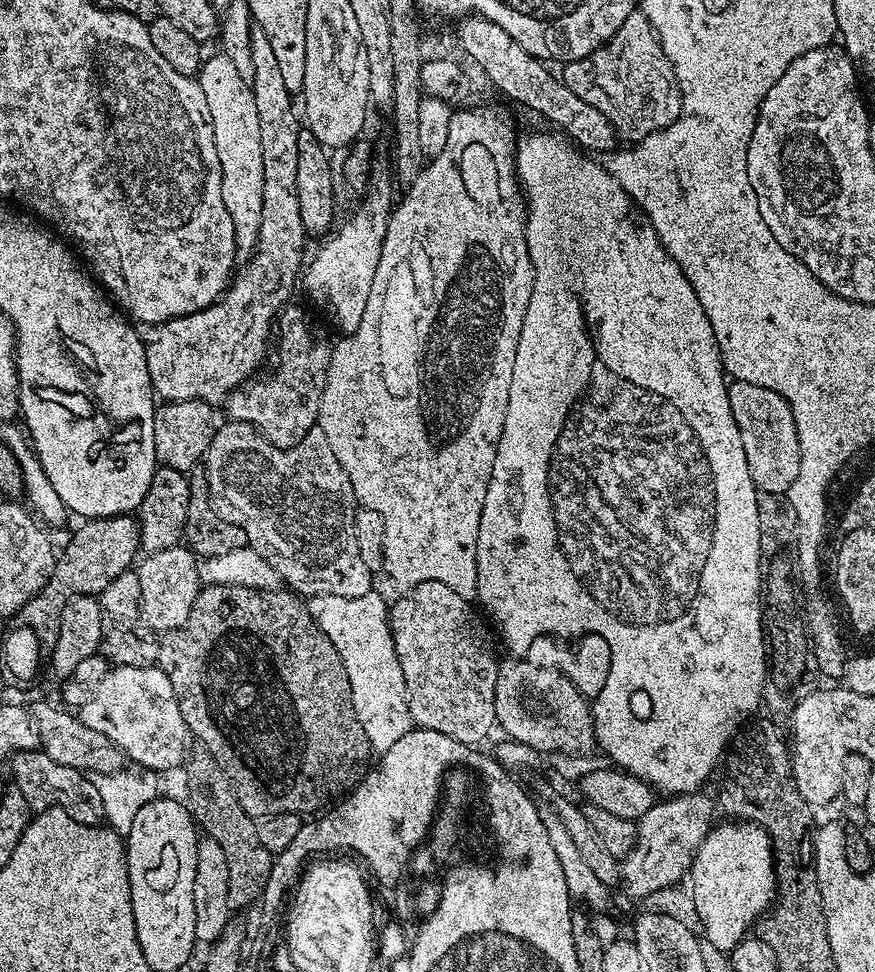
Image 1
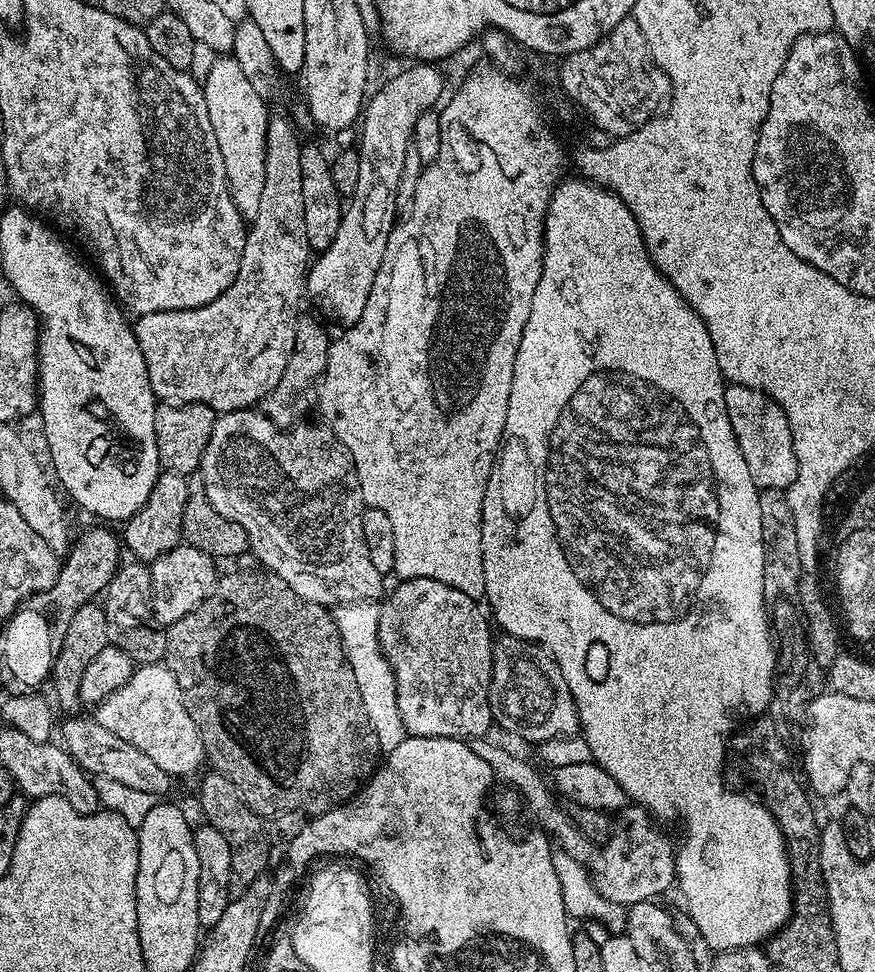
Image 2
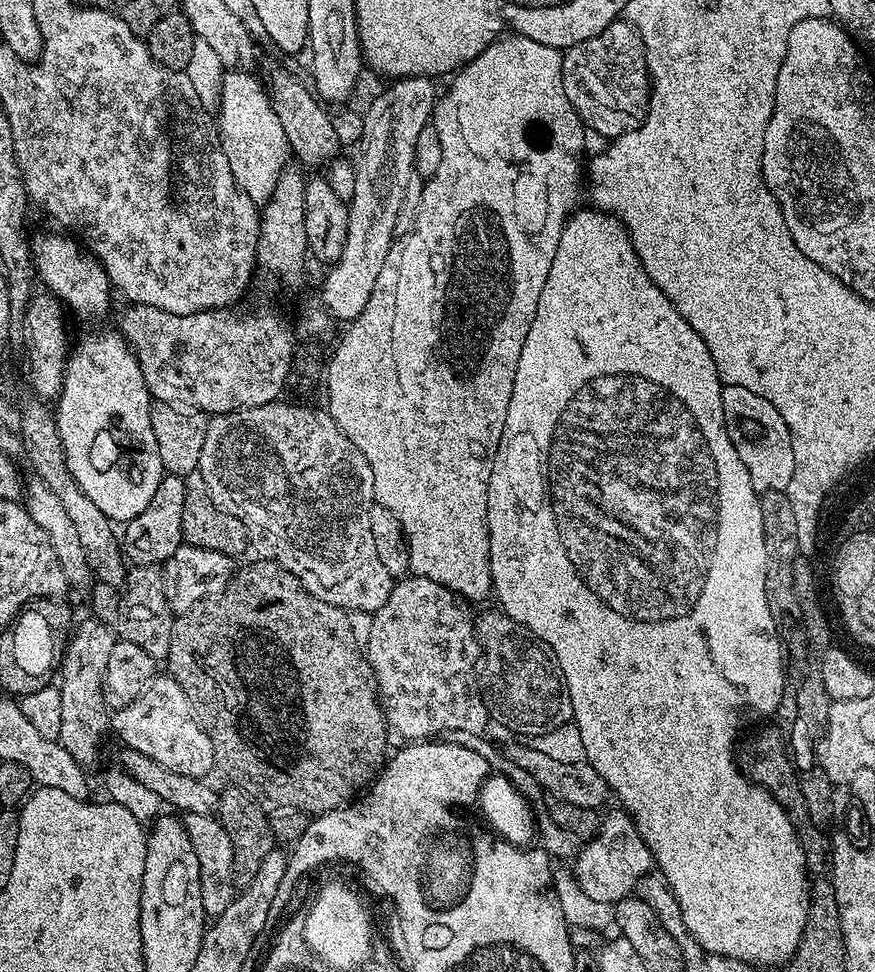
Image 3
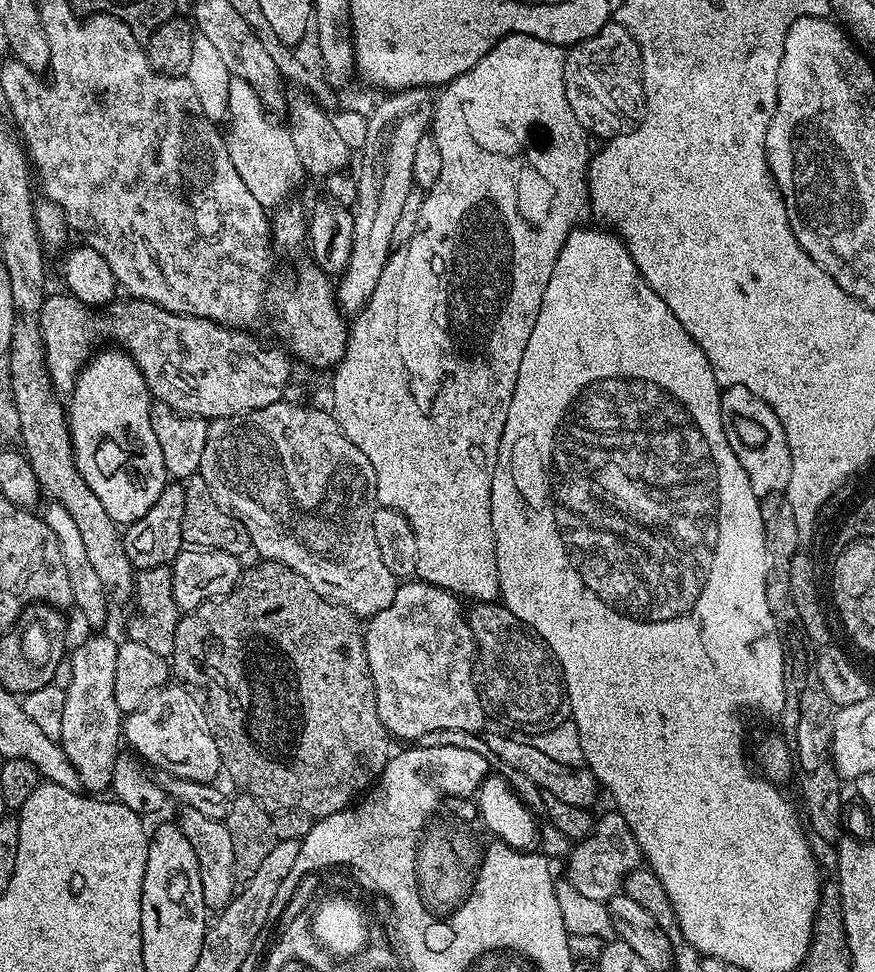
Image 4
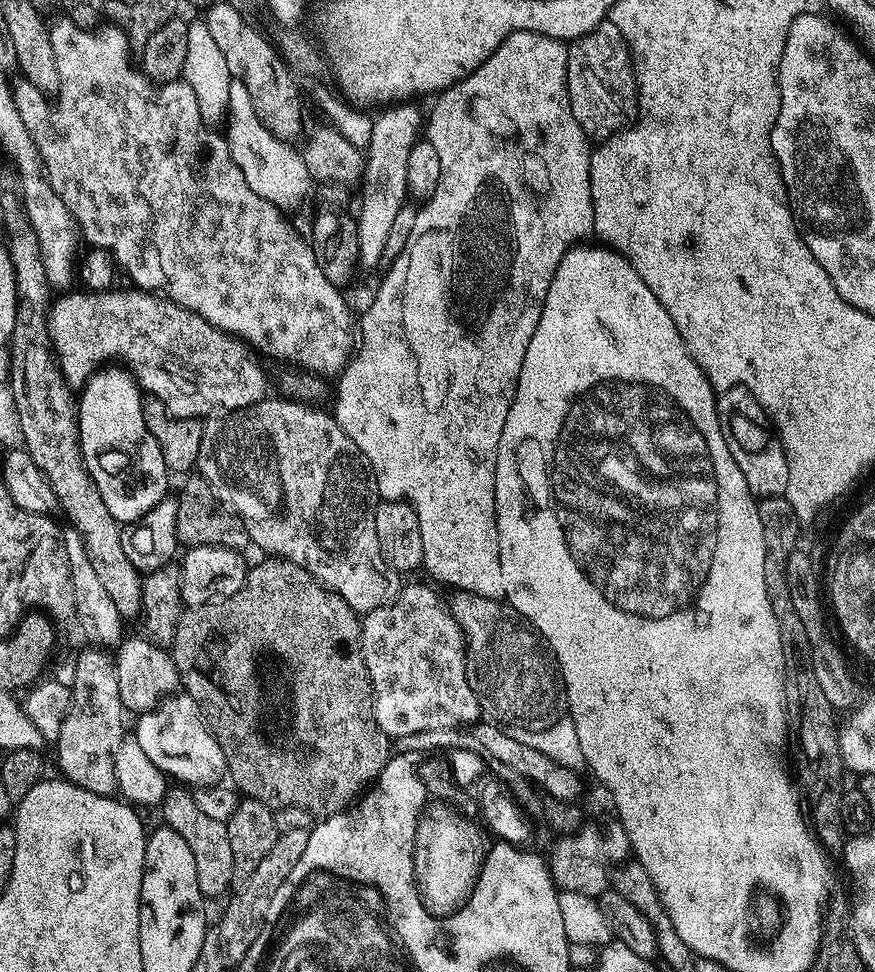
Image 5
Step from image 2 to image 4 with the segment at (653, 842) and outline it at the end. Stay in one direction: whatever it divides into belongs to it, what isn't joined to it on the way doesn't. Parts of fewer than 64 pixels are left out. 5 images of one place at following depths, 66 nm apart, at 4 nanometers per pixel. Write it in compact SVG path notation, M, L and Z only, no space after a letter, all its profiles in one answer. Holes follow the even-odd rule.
M609 810L604 816L604 825L597 827L592 835L579 841L567 853L568 876L567 883L580 891L585 898L606 902L611 896L621 891L625 876L633 872L641 863L642 853L630 826L621 818L620 813Z

